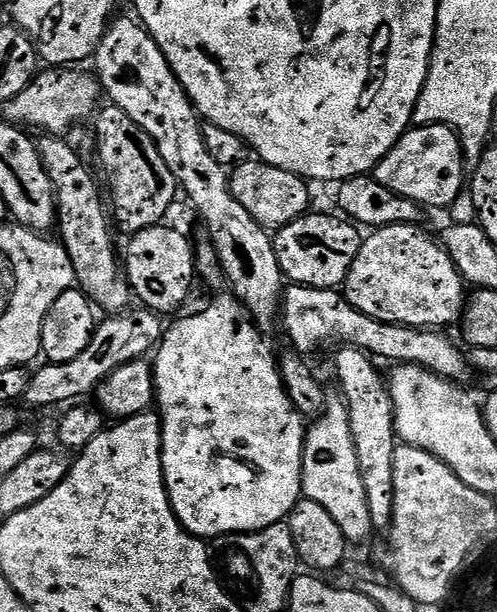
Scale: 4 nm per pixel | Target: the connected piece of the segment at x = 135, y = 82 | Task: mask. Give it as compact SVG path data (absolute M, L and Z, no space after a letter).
M116 17L108 26L103 40L93 57L95 74L101 88L105 91L106 97L130 116L131 120L139 124L149 136L156 142L167 168L175 176L178 187L187 197L193 201L195 209L201 213L205 226L209 229L208 239L217 248L217 255L221 261L221 267L225 273L225 281L231 287L232 293L236 294L249 312L250 318L257 323L258 327L266 328L272 322L276 323L281 309L283 297L283 275L279 268L279 260L275 256L273 238L270 231L258 224L235 200L235 196L229 187L229 174L226 167L215 164L211 152L207 152L207 144L202 136L202 121L195 110L189 97L186 96L181 81L175 76L174 70L170 67L169 61L163 56L162 50L155 44L154 38L149 34L134 17Z

